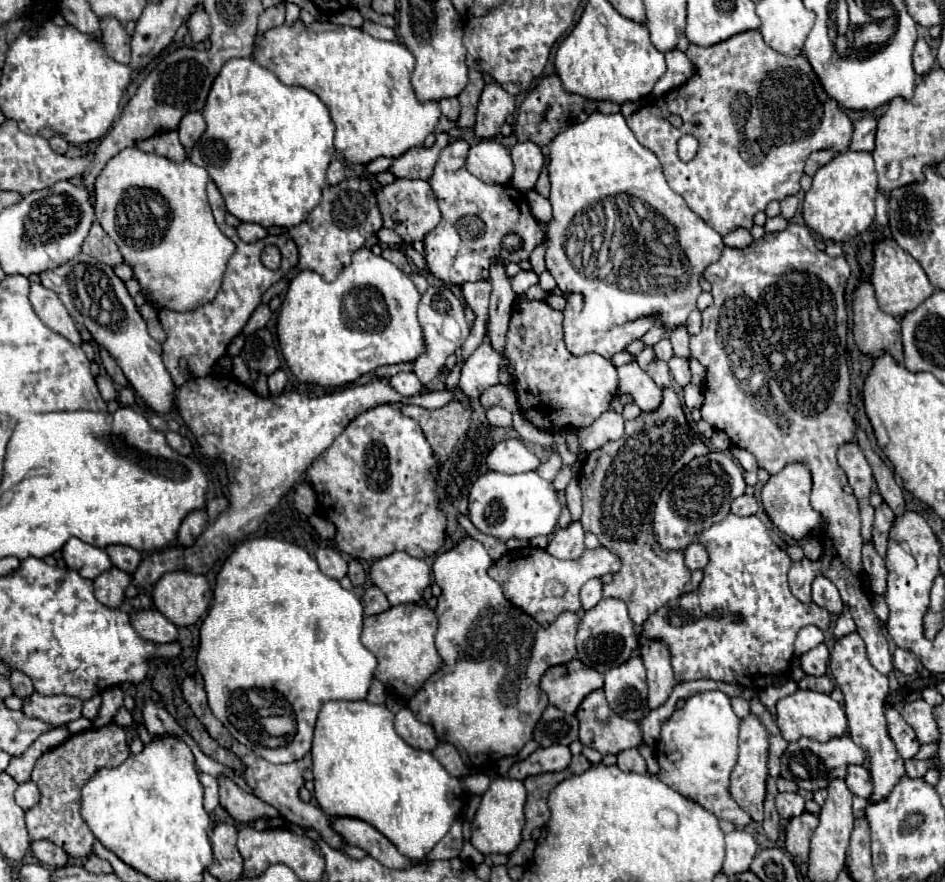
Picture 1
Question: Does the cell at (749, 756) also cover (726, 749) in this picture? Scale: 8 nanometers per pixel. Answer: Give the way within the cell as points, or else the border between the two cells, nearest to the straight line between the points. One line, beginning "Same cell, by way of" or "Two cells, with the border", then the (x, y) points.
Two cells, with the border (741, 719), (738, 736), (739, 756), (730, 778), (730, 794), (740, 808), (750, 813), (754, 824)

